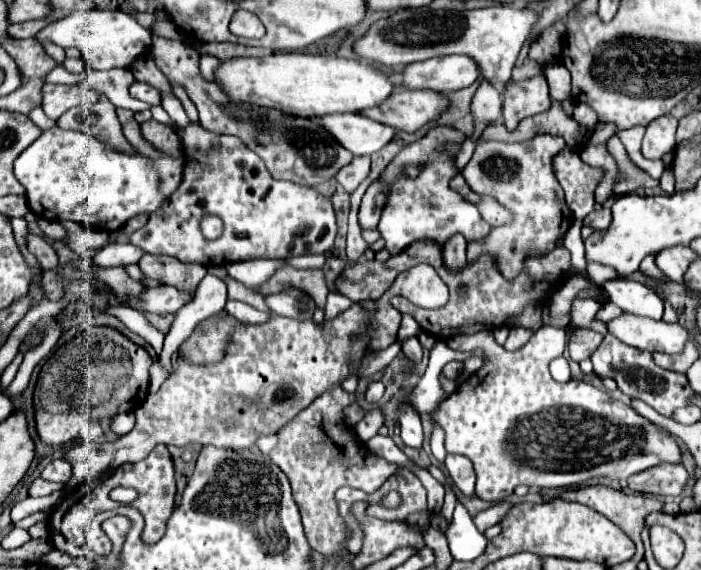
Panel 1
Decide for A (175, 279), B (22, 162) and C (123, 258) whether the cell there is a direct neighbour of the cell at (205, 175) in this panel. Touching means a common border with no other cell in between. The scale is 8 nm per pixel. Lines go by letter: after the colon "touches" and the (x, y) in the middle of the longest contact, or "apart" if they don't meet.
A: touches (177, 258)
B: touches (158, 209)
C: touches (136, 245)

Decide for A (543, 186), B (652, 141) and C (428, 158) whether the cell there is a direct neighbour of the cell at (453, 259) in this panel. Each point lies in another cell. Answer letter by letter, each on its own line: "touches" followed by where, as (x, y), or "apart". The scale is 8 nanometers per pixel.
A: touches (465, 252)
B: apart
C: touches (455, 234)

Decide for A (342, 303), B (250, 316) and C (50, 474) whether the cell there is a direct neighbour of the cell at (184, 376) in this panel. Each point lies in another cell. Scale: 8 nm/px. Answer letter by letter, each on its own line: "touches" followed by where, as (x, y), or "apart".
A: touches (340, 313)
B: touches (258, 323)
C: touches (69, 462)

